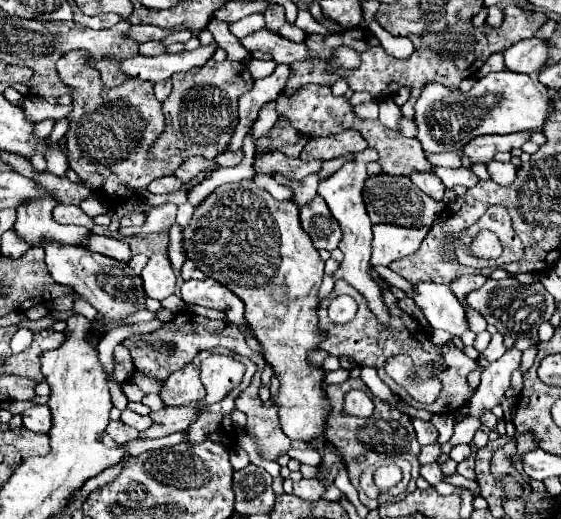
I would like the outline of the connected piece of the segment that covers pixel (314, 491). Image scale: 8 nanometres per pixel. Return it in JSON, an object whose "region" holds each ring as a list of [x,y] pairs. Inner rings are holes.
{"region":[[[301,479],[301,481],[295,481],[293,483],[293,493],[309,503],[315,503],[319,501],[319,495],[323,495],[323,487],[319,487],[319,481],[317,479]]]}

